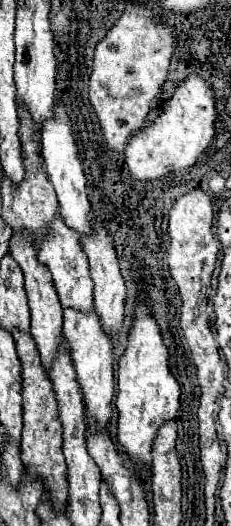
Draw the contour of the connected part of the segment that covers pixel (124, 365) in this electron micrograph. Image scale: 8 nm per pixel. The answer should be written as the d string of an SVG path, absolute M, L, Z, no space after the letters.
M145 299L141 301L135 313L137 317L129 331L129 343L117 367L117 389L119 389L115 399L115 405L119 411L117 441L121 451L127 453L135 463L143 467L151 467L153 439L163 423L175 419L181 391L179 391L179 383L169 371L167 347L161 341L161 333L155 319L145 307Z

